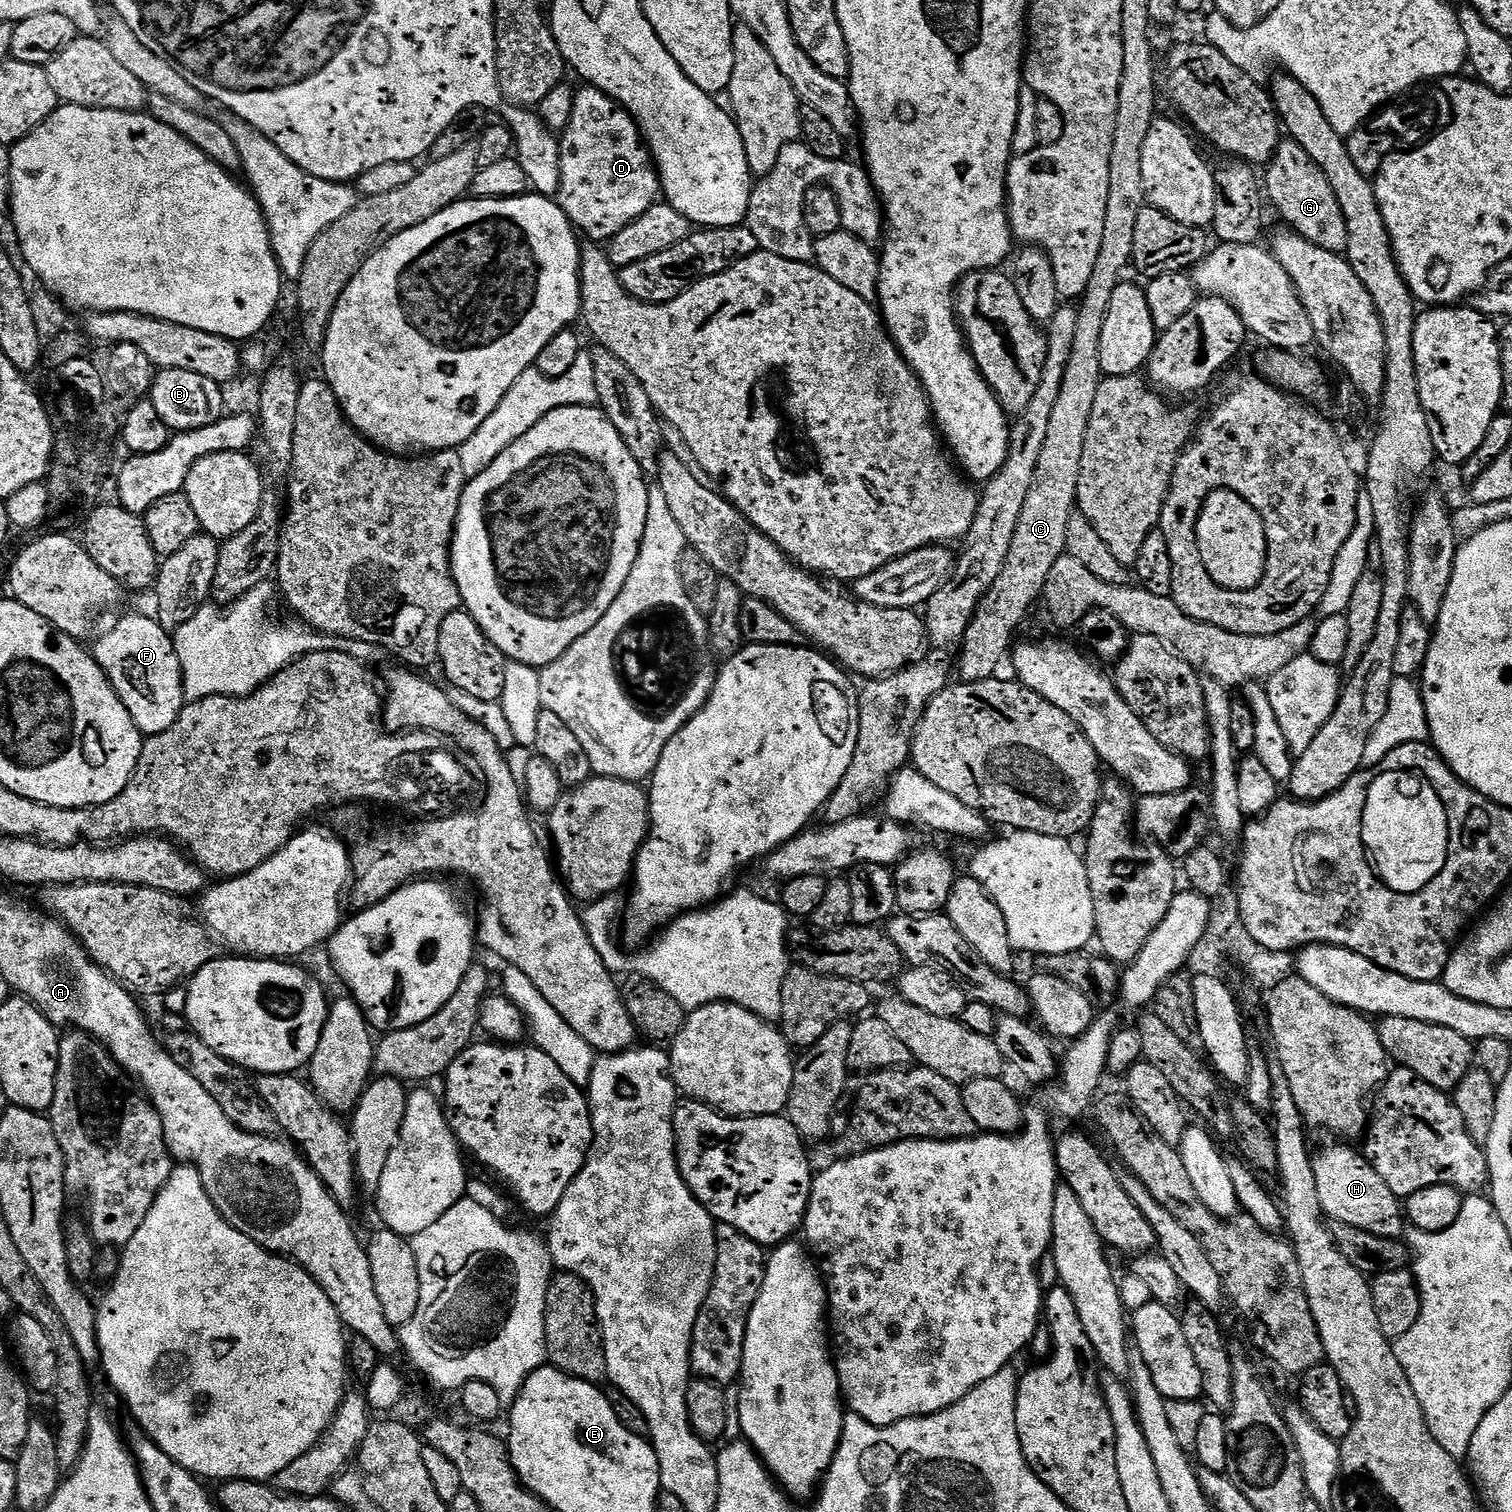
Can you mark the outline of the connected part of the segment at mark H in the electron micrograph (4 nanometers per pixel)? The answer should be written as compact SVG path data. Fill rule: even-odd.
M1337 1143L1337 1148L1324 1148L1319 1153L1315 1153L1312 1165L1314 1166L1314 1178L1318 1182L1318 1202L1320 1209L1329 1220L1337 1220L1338 1222L1346 1222L1349 1226L1357 1227L1358 1230L1368 1231L1372 1235L1378 1235L1382 1239L1392 1239L1403 1237L1404 1228L1406 1229L1406 1217L1402 1207L1401 1197L1394 1194L1394 1190L1390 1190L1390 1186L1386 1186L1386 1182L1382 1182L1378 1170L1374 1170L1374 1166L1369 1162L1367 1156L1356 1152L1355 1147L1349 1146L1347 1143Z

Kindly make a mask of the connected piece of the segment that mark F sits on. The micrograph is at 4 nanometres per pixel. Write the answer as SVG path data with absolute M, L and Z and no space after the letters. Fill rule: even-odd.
M124 616L94 647L94 655L98 666L108 676L108 681L112 683L113 690L118 694L118 698L130 710L130 718L138 726L138 730L145 737L154 734L162 734L162 730L170 730L178 718L178 714L183 710L186 697L184 694L184 671L180 668L178 654L173 637L165 628L160 625L160 621L148 616Z

